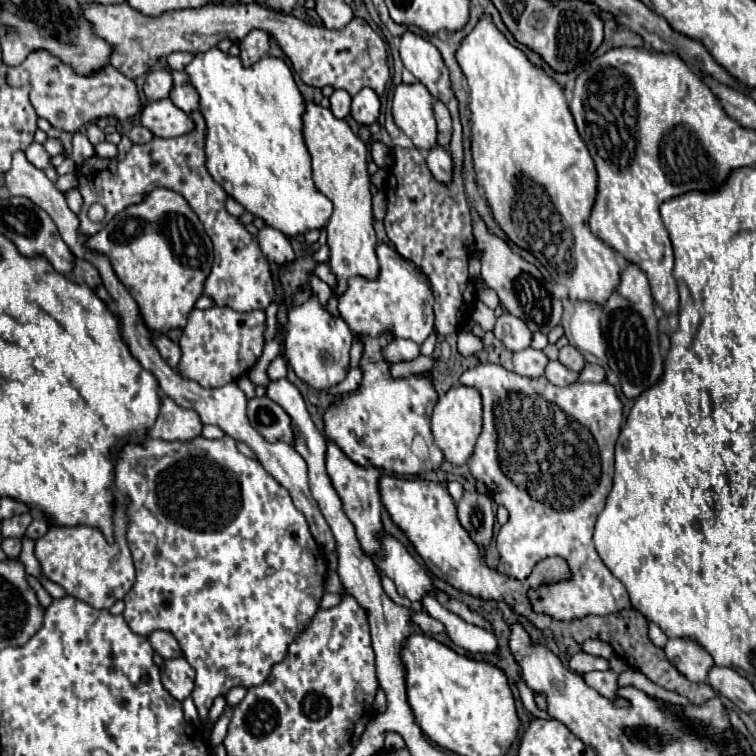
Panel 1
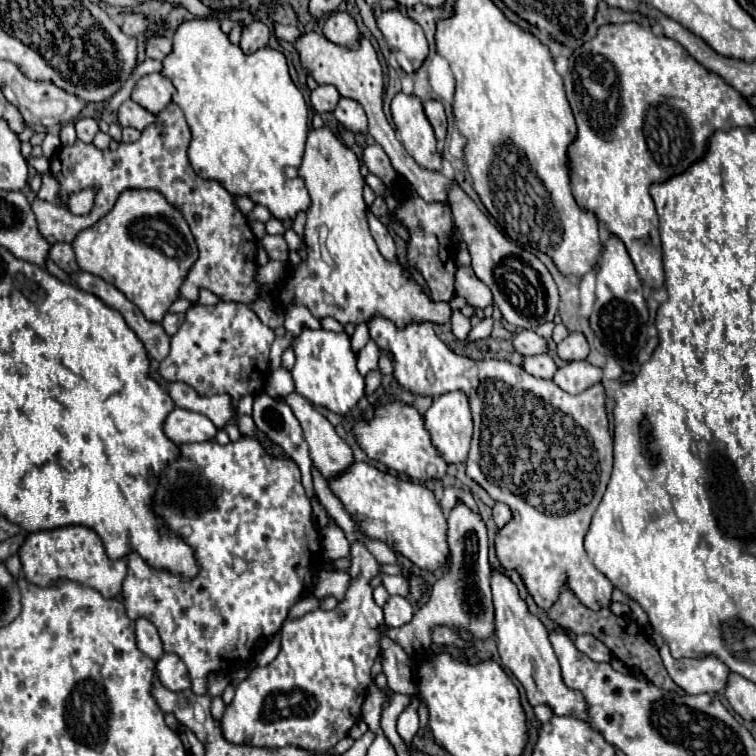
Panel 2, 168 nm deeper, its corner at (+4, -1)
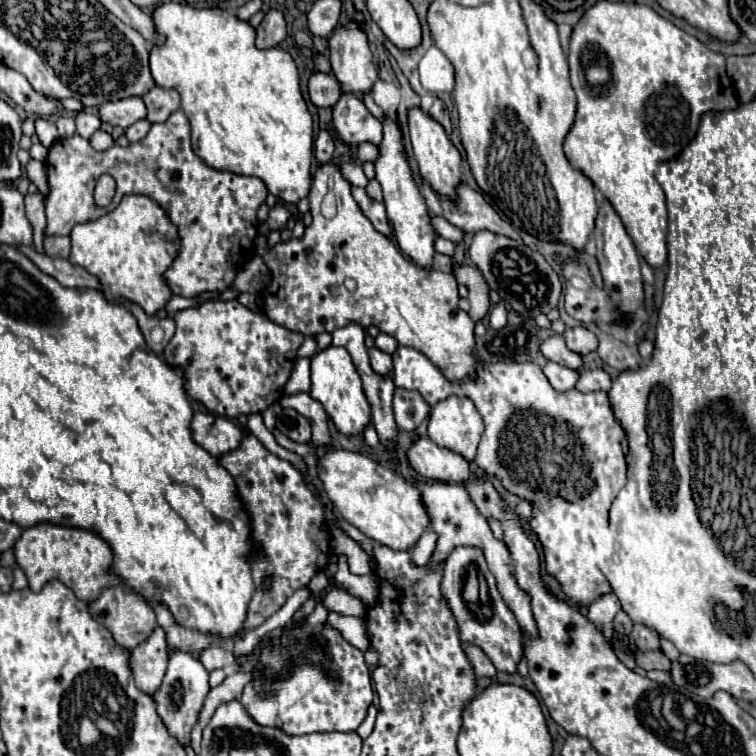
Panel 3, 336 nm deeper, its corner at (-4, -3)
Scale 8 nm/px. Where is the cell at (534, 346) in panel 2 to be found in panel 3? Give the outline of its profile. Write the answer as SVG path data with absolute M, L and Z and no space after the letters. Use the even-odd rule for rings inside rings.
M551 336L545 342L541 342L541 352L543 352L543 356L547 360L557 362L561 366L567 366L571 370L581 370L583 368L583 356L573 352L573 350L569 350L565 346L563 336Z

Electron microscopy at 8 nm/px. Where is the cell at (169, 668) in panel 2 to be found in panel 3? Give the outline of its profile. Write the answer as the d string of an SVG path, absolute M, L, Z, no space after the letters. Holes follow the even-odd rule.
M171 652L167 674L157 694L151 694L151 698L157 704L157 714L165 722L165 728L169 730L169 734L173 734L173 738L177 738L177 742L183 748L191 744L191 730L197 724L207 692L209 692L209 672L203 668L203 664L187 652Z

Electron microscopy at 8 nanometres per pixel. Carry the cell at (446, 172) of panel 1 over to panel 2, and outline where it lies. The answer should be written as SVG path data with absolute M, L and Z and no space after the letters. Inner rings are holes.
M457 182L451 184L447 198L453 212L455 228L461 232L471 252L471 268L477 278L493 292L493 302L499 306L503 318L509 324L527 330L537 330L541 324L553 322L559 306L559 292L549 270L533 254L507 240Z

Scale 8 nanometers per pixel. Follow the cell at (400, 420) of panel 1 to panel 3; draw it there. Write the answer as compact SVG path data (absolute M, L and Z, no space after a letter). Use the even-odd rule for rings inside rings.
M419 438L409 450L409 464L427 480L437 482L465 482L469 472L469 462L451 450L443 450L429 438Z

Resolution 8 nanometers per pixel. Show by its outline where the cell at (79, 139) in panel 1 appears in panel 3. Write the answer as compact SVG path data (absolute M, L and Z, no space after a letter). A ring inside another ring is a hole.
M63 114L63 116L57 118L55 124L57 124L57 130L59 130L59 136L61 138L69 138L69 136L75 134L75 120L71 116Z

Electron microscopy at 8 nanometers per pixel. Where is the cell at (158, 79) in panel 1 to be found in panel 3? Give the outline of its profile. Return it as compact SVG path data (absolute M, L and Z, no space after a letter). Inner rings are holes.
M153 86L145 96L143 102L147 106L147 120L151 124L165 122L175 110L179 110L179 94L177 90L165 90L159 86Z

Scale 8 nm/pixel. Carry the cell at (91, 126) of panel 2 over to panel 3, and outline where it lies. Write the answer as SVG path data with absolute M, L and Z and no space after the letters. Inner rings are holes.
M83 110L83 112L77 112L77 114L75 114L75 124L77 124L77 134L79 134L79 136L91 138L91 134L93 134L95 130L99 130L101 120L99 120L95 114Z

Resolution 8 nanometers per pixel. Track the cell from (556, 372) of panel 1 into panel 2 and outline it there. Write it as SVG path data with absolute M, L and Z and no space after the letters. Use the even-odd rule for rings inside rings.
M569 362L555 372L553 382L569 394L579 394L589 386L601 382L601 378L603 378L601 368L591 366L589 362Z

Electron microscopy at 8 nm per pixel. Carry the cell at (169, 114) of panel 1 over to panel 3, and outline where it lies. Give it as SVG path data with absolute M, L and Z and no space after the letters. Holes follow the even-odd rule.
M123 98L117 102L105 102L99 106L99 118L103 122L109 122L111 126L121 126L127 128L133 122L145 118L147 110L141 98Z

